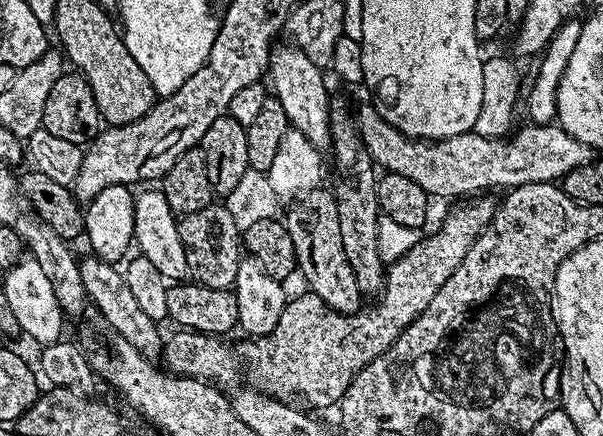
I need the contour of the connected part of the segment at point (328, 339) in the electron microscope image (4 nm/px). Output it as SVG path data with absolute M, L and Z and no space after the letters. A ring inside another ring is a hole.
M493 196L458 201L441 230L430 238L422 237L402 258L388 263L384 289L376 299L377 306L370 310L362 308L355 314L341 314L332 310L318 294L304 292L286 301L279 323L263 337L242 338L235 343L218 335L178 329L178 334L170 338L168 335L164 343L163 362L177 376L199 378L223 388L235 388L245 381L251 389L281 400L281 350L285 350L285 362L289 362L293 374L305 382L305 390L339 394L344 398L341 390L347 392L345 382L351 384L349 374L354 374L353 370L359 373L357 366L364 370L365 358L379 357L424 312L427 304L435 300L433 290L439 292L437 286L443 288L443 284L451 280L455 268L463 264L477 237L492 224L499 202L489 197ZM281 334L289 334L289 338L281 338ZM297 350L301 350L301 362L297 362Z

